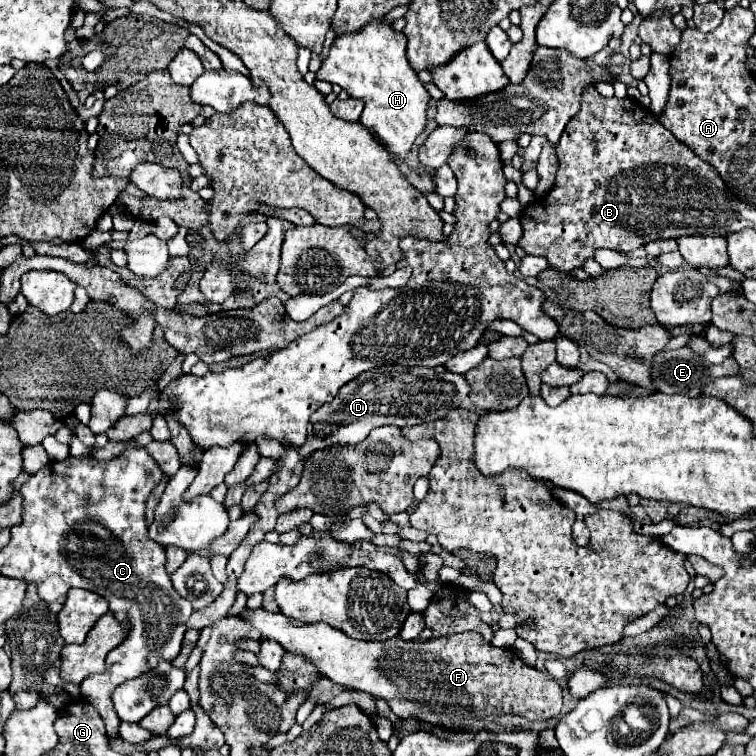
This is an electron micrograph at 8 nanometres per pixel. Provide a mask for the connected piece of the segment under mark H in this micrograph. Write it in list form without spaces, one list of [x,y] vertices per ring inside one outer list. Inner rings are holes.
[[[383,19],[371,21],[359,33],[337,37],[329,57],[317,71],[317,79],[335,83],[351,97],[359,97],[365,103],[359,123],[397,159],[407,157],[415,139],[427,125],[427,105],[431,97],[407,63],[405,35],[393,31]]]

